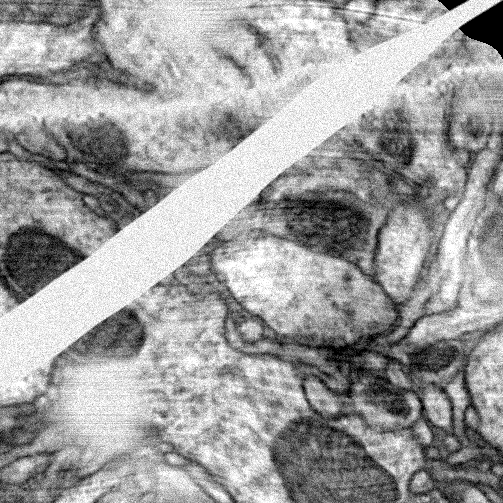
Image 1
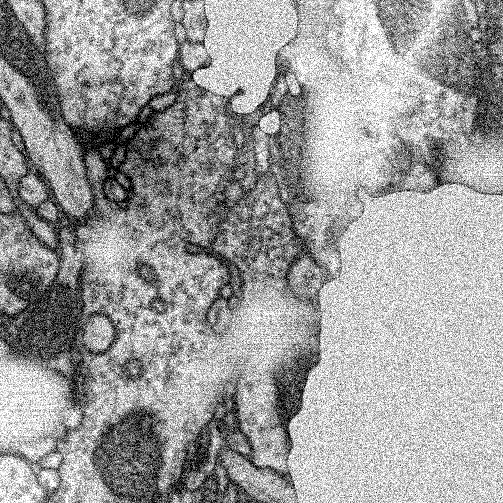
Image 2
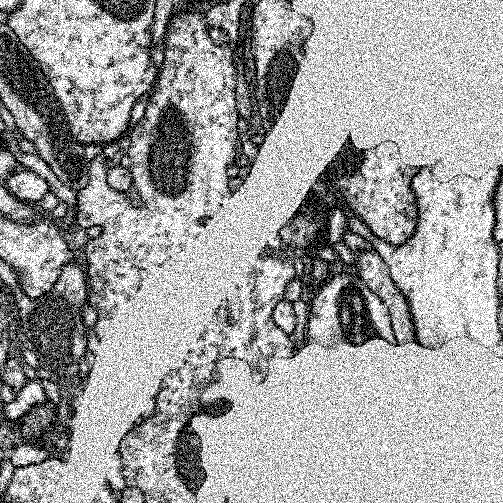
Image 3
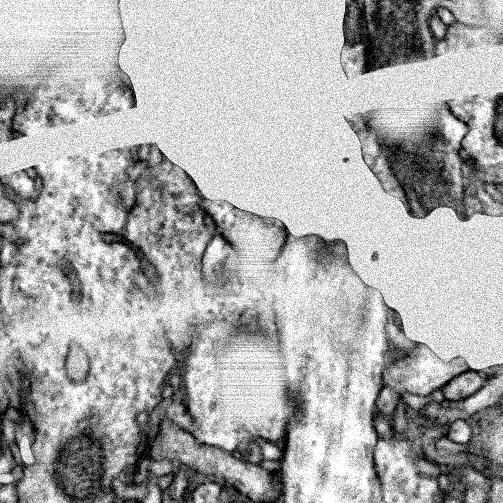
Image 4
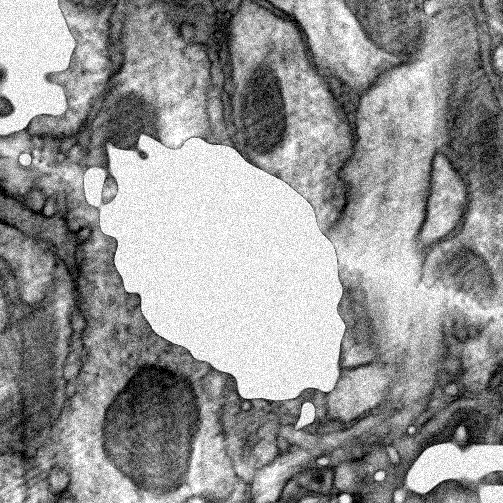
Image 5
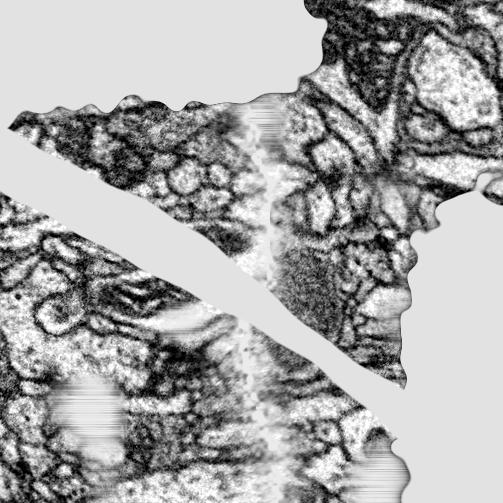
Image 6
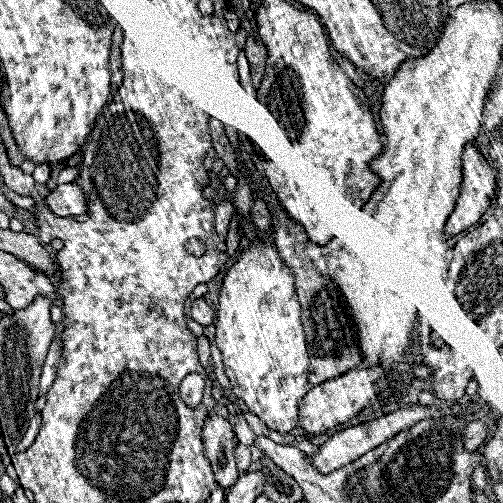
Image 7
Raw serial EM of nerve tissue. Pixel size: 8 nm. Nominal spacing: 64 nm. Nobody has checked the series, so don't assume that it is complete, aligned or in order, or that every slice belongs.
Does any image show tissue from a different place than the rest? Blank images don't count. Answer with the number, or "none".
6

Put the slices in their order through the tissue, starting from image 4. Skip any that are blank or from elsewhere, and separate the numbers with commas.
4, 2, 3, 5, 7, 1

